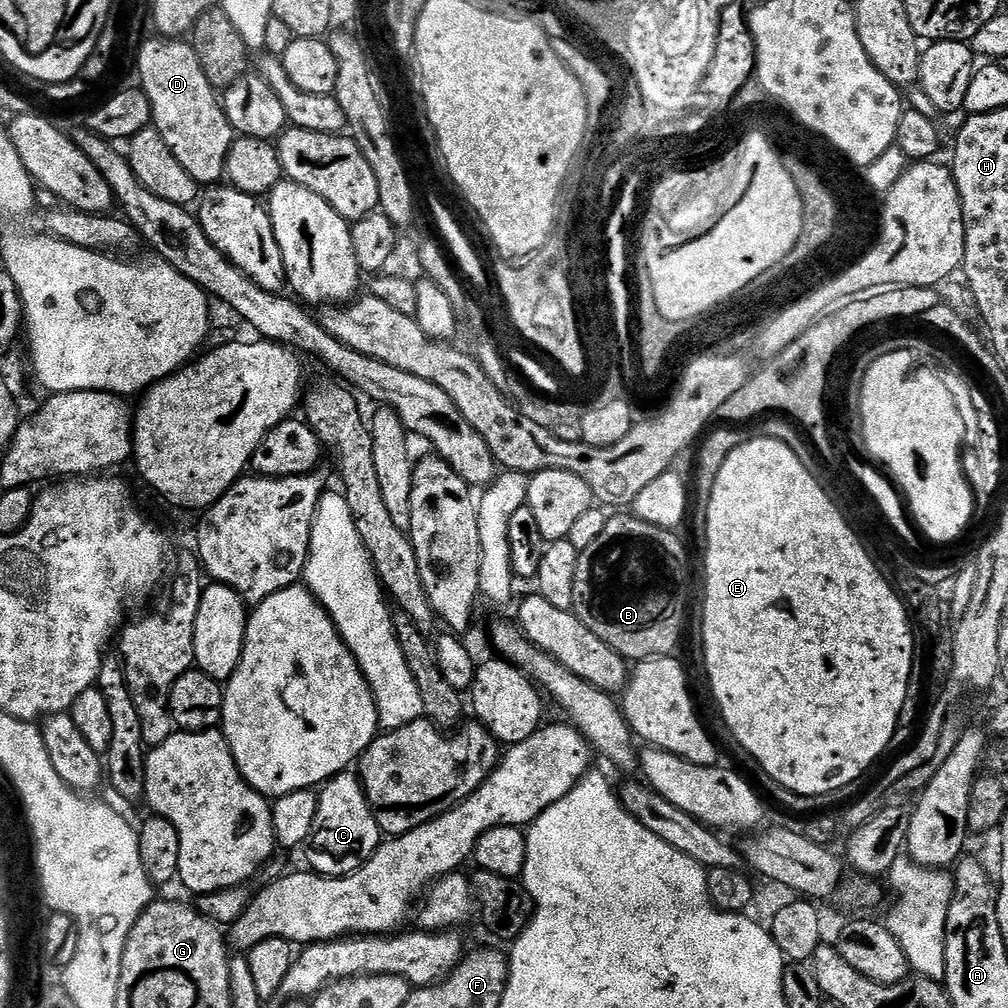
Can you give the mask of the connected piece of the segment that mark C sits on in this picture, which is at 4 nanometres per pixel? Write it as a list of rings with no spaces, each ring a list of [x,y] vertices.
[[[348,770],[332,777],[323,785],[317,800],[318,810],[304,848],[307,867],[321,876],[348,876],[368,861],[382,843],[375,812],[369,806],[359,777]]]

